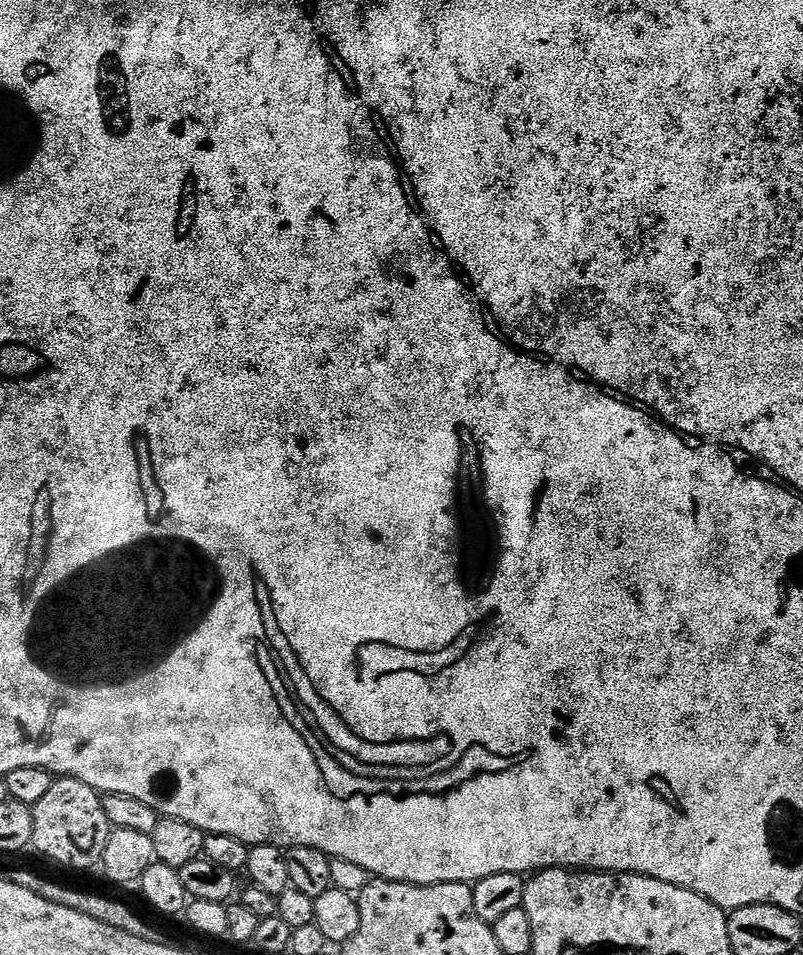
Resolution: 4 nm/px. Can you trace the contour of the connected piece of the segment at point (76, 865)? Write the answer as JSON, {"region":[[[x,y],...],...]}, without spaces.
{"region":[[[62,776],[53,779],[50,791],[37,804],[32,805],[34,814],[34,838],[32,848],[40,851],[48,860],[61,864],[64,868],[73,868],[76,872],[84,872],[87,868],[97,867],[102,858],[102,850],[106,850],[106,838],[110,838],[113,826],[106,818],[104,801],[101,793],[96,792],[86,782],[73,776]]]}

